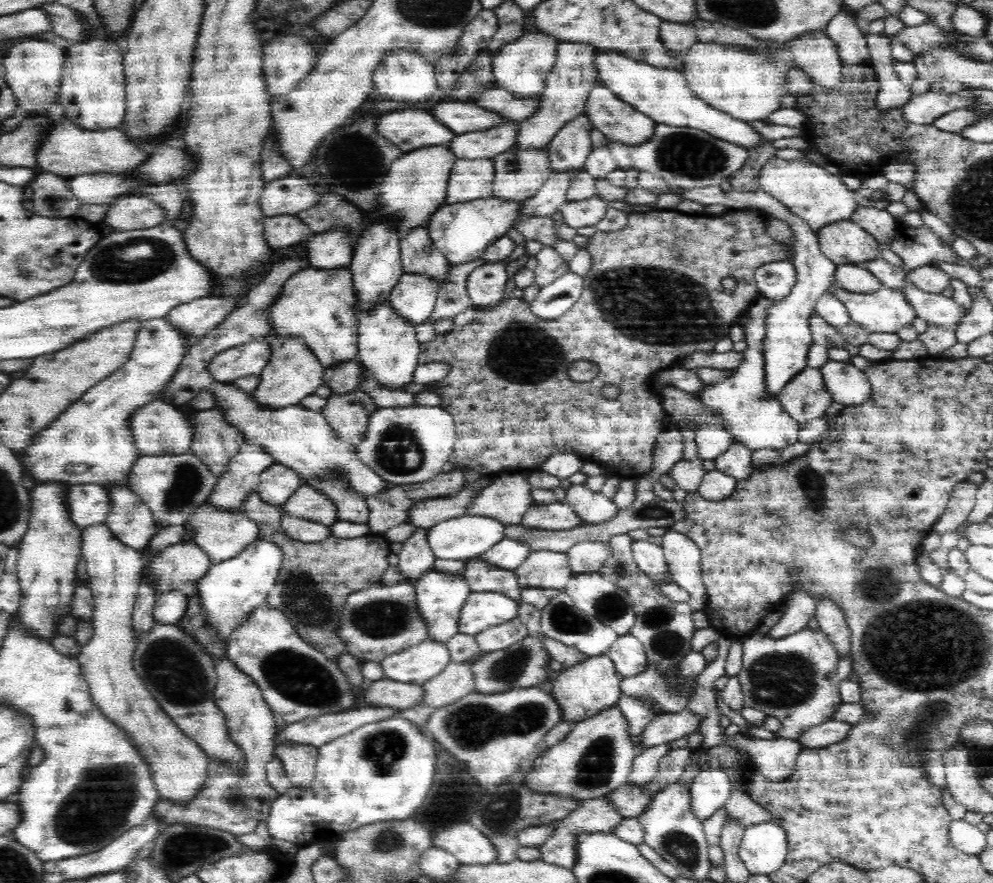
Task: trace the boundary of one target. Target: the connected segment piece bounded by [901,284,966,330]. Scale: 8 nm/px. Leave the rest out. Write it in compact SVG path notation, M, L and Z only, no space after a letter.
M912 284L904 286L901 291L913 306L917 317L926 320L928 325L956 330L959 320L966 314L952 297L948 298L943 293L930 294Z

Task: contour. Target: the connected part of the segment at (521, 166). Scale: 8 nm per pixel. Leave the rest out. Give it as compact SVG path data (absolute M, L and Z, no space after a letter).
M514 146L492 156L495 166L493 180L494 198L504 199L508 202L524 203L541 190L542 184L551 176L547 148L534 150L533 148L519 148Z

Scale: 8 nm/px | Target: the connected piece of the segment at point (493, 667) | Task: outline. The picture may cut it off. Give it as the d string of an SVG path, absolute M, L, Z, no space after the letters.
M534 635L526 636L522 642L512 644L510 648L488 651L480 662L470 662L471 673L475 675L475 691L478 693L492 694L504 693L514 689L538 689L540 682L546 676L546 662L550 660L549 651L545 649L544 641L540 644Z

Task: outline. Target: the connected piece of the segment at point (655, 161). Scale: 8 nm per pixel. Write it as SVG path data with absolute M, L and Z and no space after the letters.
M657 123L654 134L650 140L640 145L626 145L618 141L608 141L604 146L594 147L586 157L583 170L594 178L606 178L614 170L630 170L635 168L639 172L650 172L663 178L668 185L677 185L682 189L691 191L692 188L704 188L704 186L719 186L722 182L730 179L736 170L742 168L748 160L749 150L739 148L738 145L730 144L718 137L710 136L706 131L694 127L670 126L664 123Z

